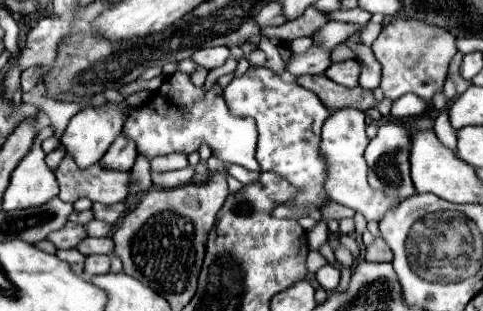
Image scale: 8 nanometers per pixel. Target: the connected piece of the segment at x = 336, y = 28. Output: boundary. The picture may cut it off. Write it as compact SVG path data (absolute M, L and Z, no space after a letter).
M331 20L331 22L327 22L327 24L313 36L313 40L321 42L323 46L327 46L327 50L333 50L337 44L345 42L347 36L355 34L355 30L361 32L361 26L359 26L359 24L349 24L349 22L335 22L335 20Z

